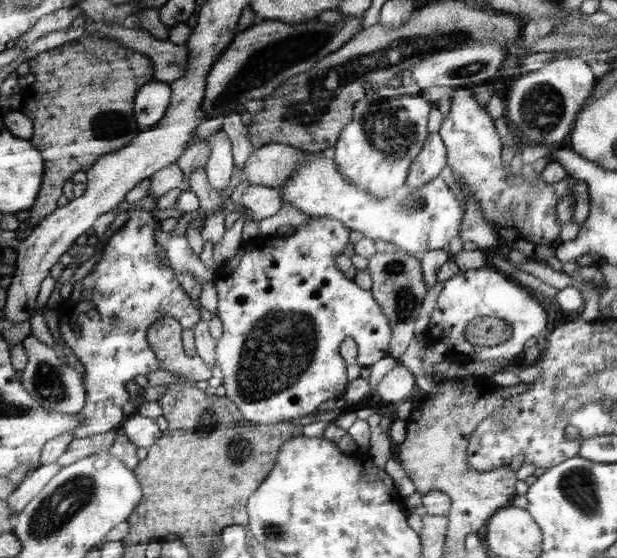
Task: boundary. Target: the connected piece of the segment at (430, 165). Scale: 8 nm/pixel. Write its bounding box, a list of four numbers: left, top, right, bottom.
[407,133,447,189]

